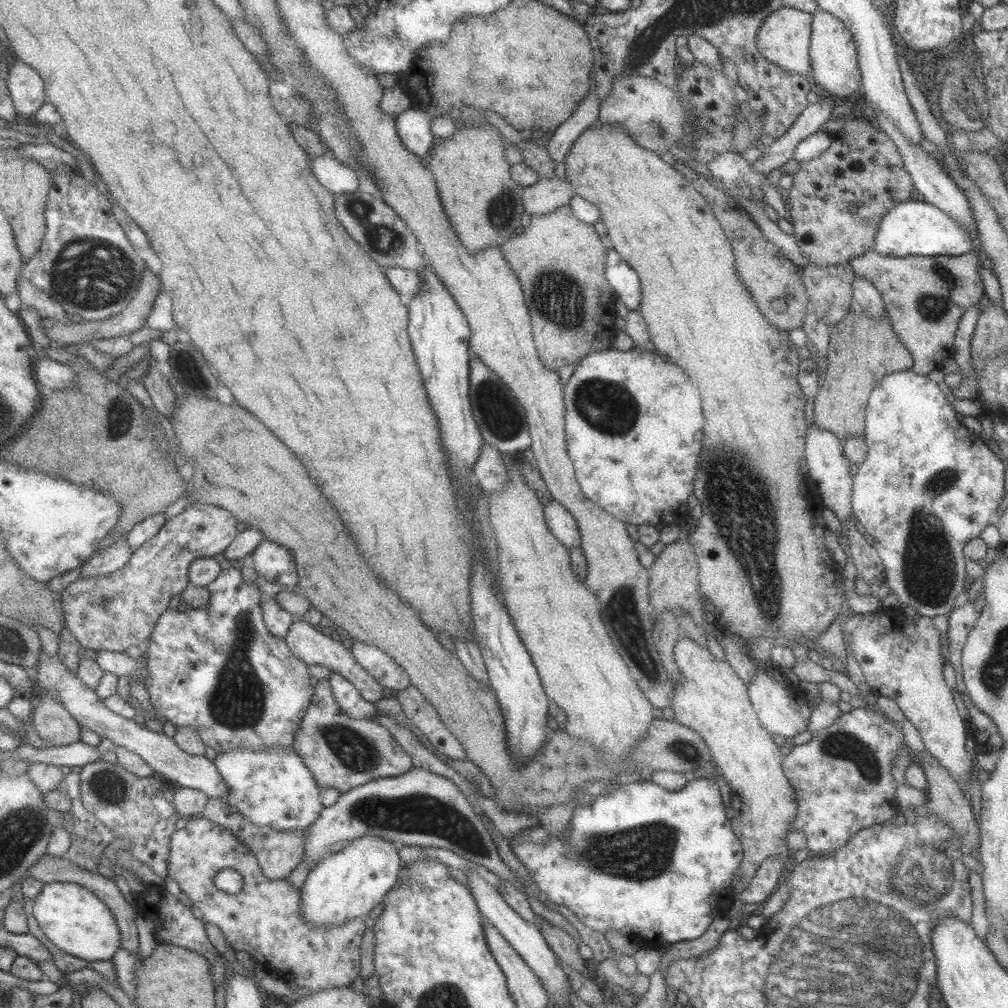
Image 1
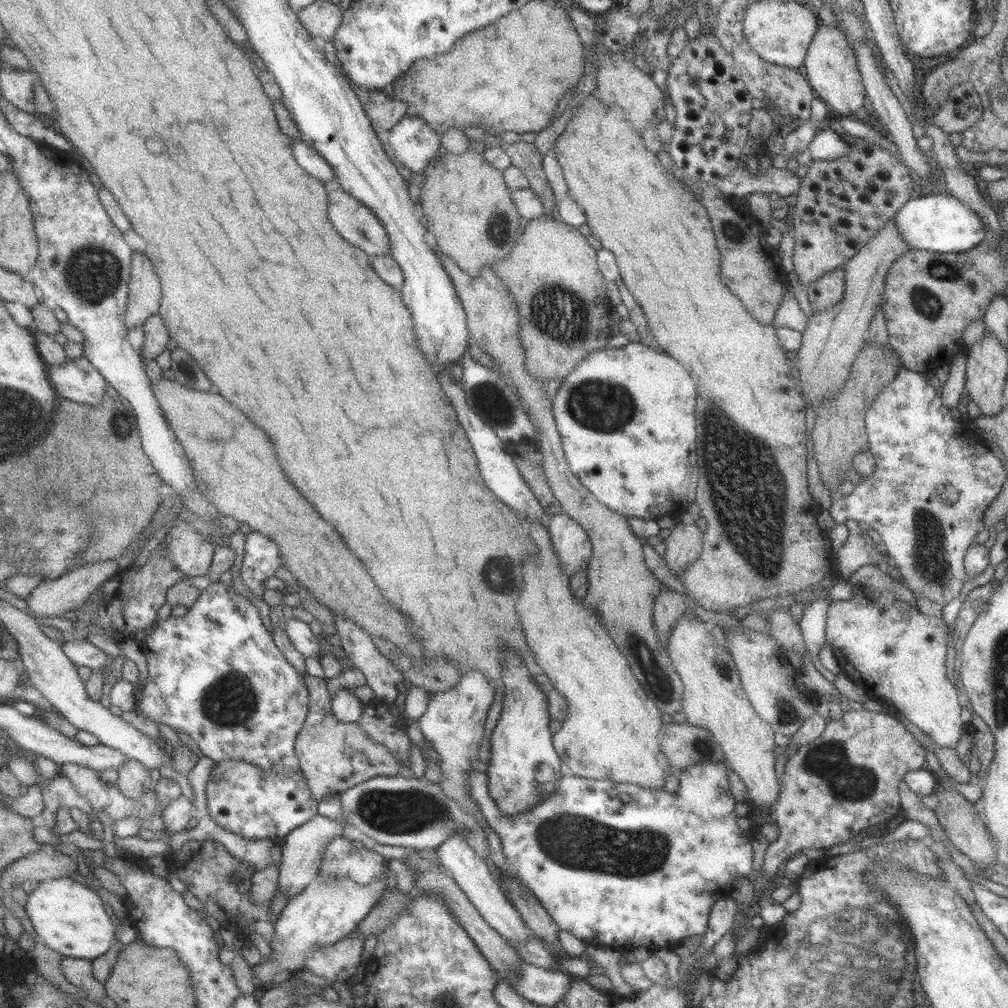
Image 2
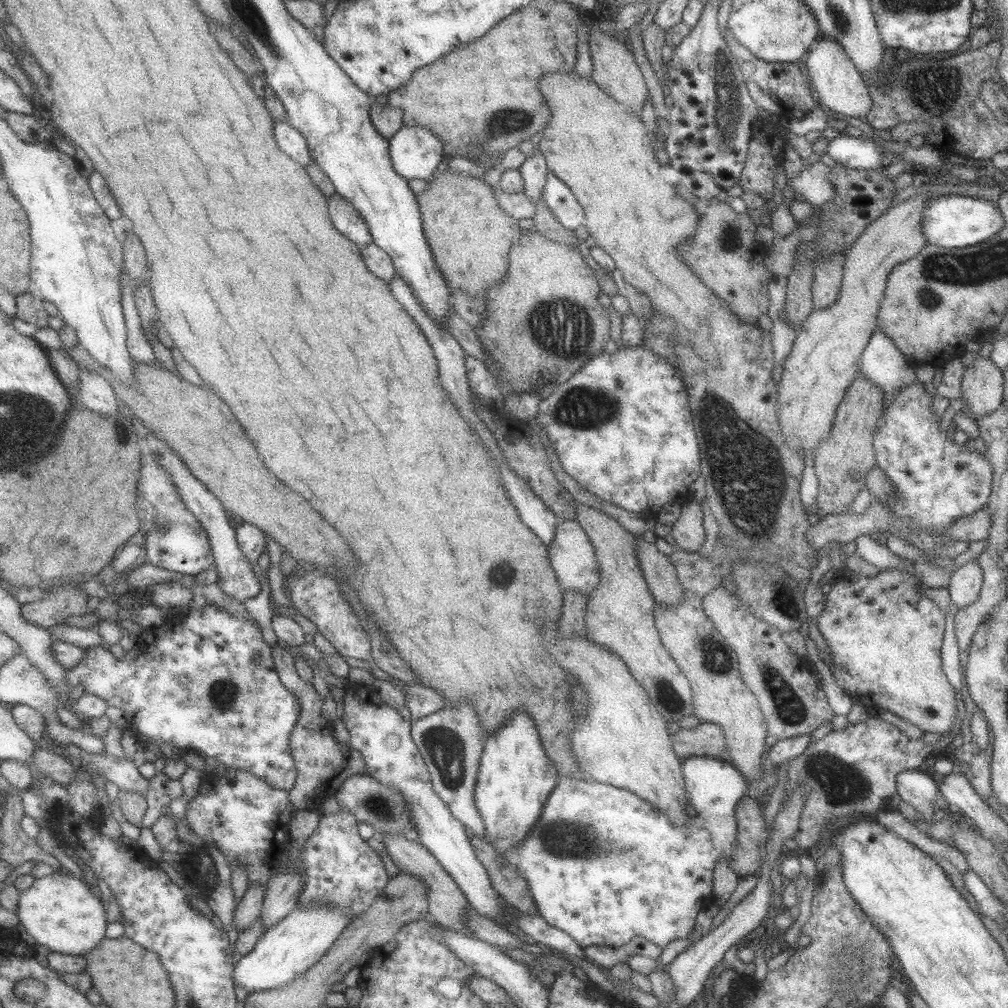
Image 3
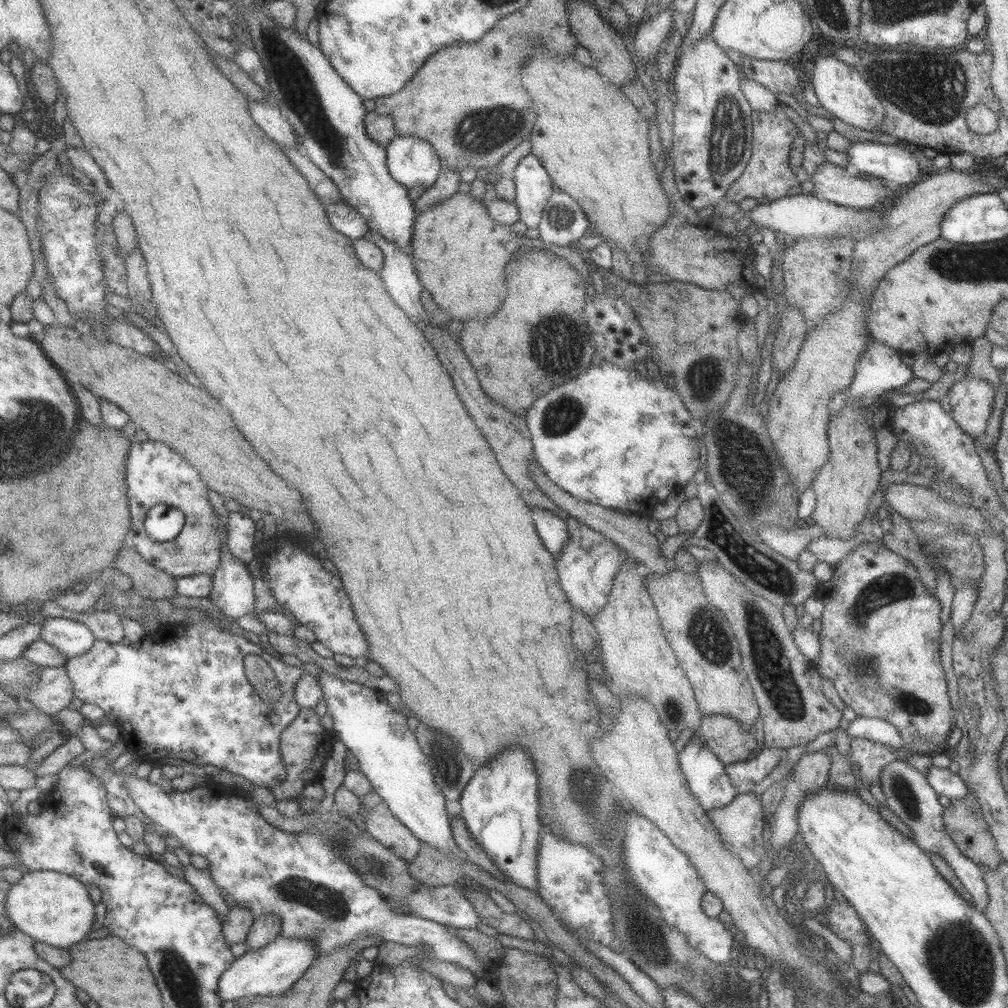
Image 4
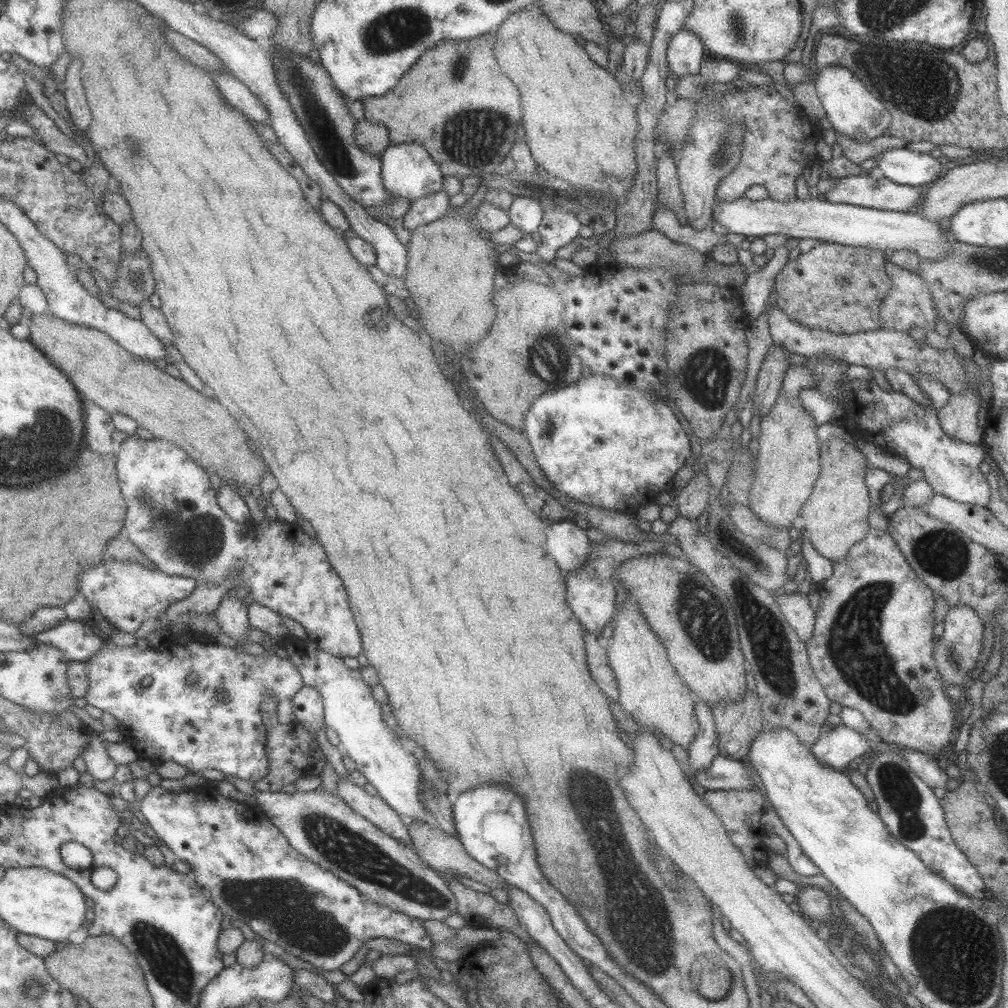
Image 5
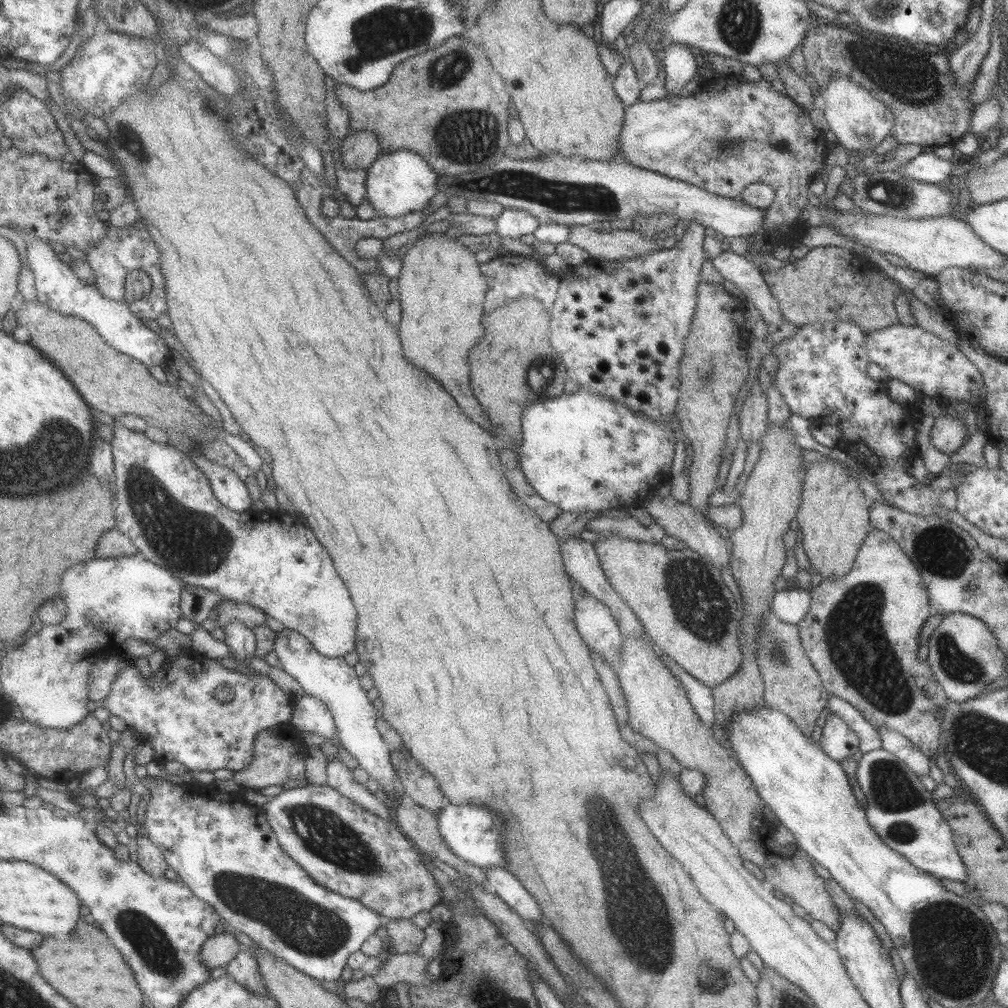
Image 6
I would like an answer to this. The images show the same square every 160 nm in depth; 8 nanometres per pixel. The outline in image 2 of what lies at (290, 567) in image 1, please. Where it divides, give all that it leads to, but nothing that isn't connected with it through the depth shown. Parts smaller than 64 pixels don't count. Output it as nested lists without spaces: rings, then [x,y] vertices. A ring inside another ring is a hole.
[[[260,532],[247,533],[240,567],[240,576],[245,578],[245,584],[249,580],[259,584],[267,577],[274,576],[279,567],[283,567],[279,547]]]

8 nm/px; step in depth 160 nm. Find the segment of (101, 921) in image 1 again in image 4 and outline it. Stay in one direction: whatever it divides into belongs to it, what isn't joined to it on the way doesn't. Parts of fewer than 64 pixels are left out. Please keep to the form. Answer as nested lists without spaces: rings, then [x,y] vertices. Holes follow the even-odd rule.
[[[29,871],[11,885],[4,904],[12,923],[36,941],[68,949],[89,934],[95,922],[95,904],[87,884],[77,877],[55,871]]]

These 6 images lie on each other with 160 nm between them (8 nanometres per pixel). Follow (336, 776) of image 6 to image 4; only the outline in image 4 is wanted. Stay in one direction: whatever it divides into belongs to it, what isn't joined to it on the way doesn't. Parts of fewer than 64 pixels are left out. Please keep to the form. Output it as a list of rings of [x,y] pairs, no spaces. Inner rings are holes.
[[[383,804],[365,811],[365,830],[397,856],[411,862],[421,848],[421,841],[411,834]]]

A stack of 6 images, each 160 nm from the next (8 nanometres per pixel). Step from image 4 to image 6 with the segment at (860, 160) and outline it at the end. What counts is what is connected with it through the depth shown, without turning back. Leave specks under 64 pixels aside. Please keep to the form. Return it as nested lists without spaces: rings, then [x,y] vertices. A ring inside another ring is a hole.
[[[926,148],[921,154],[899,167],[899,172],[911,180],[919,180],[929,184],[948,183],[950,180],[951,164],[947,160],[937,158]]]

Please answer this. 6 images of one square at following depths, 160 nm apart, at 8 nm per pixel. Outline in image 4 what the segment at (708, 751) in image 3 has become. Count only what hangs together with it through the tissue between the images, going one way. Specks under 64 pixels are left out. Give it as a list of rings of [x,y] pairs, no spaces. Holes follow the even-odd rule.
[[[724,714],[701,715],[700,725],[695,733],[706,743],[712,754],[725,766],[750,758],[757,750],[754,729],[746,729],[738,720]]]

